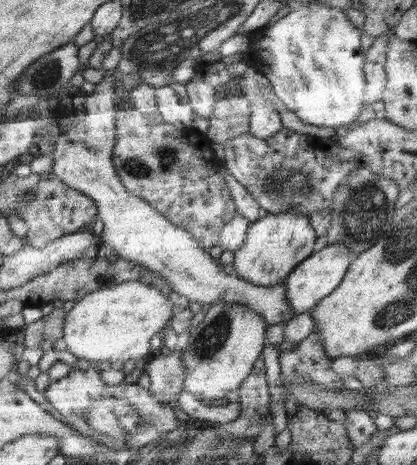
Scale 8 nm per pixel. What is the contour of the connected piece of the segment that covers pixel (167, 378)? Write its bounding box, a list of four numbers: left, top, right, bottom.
[146,350,184,404]

